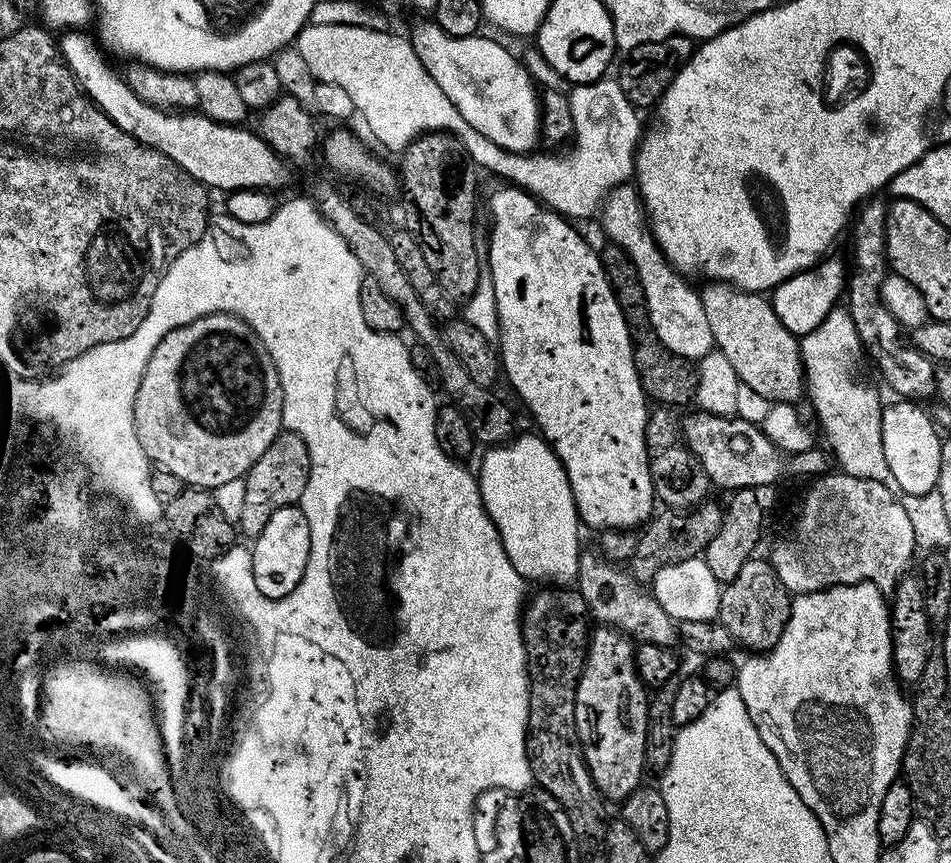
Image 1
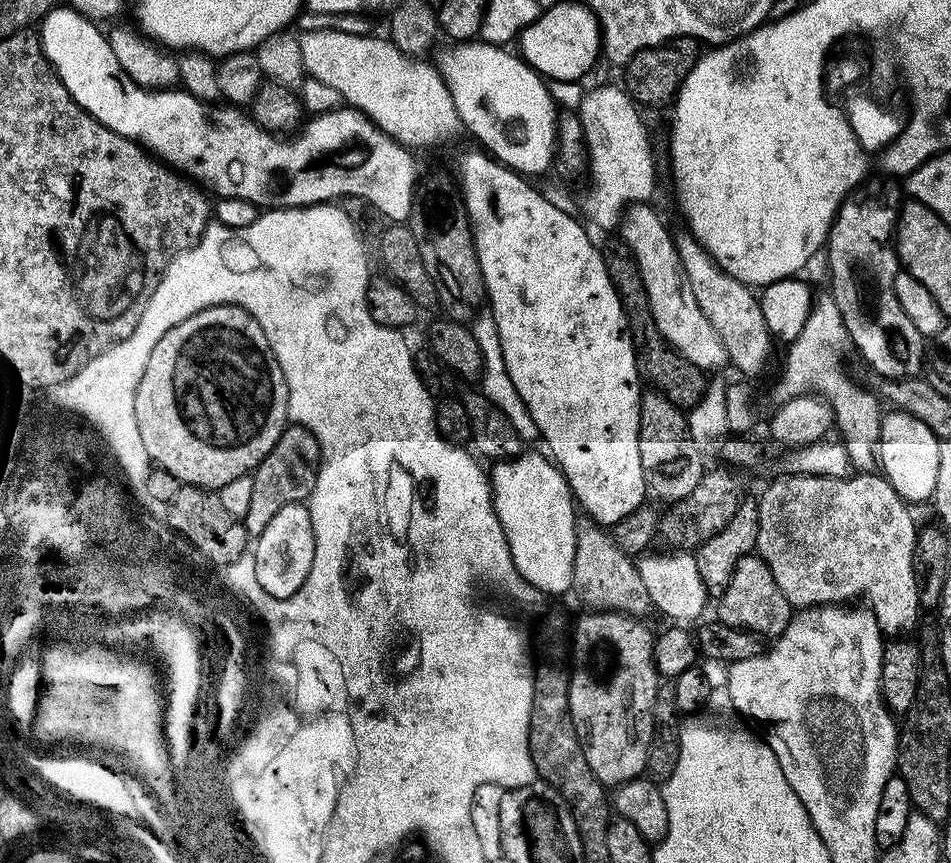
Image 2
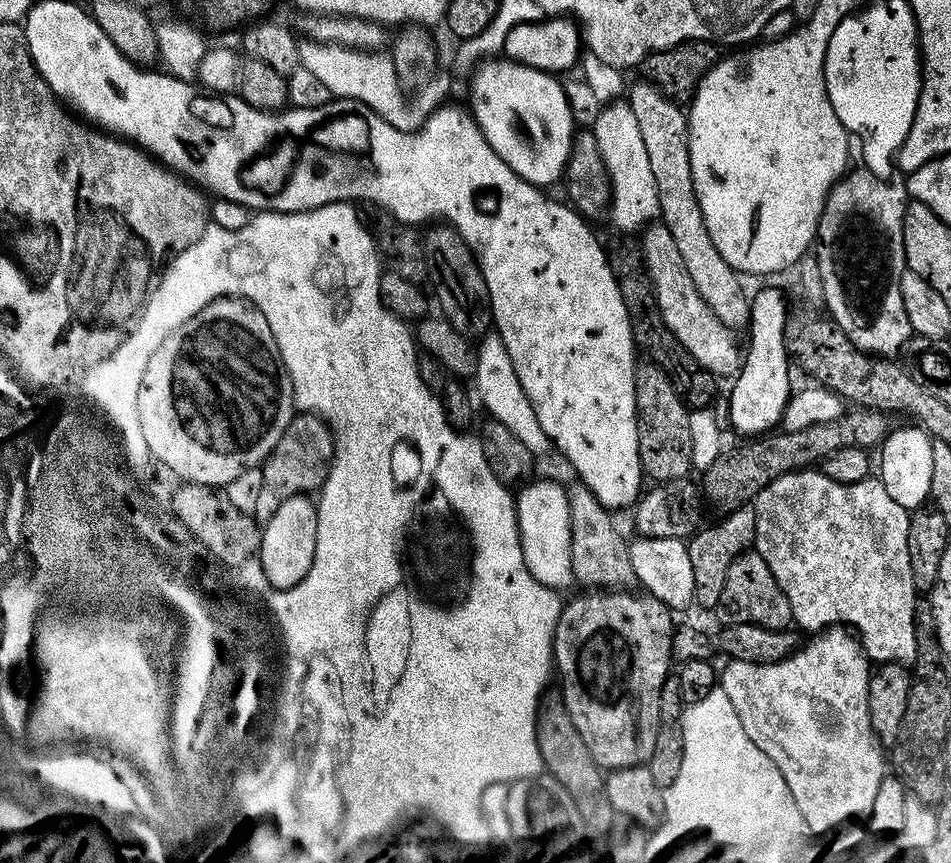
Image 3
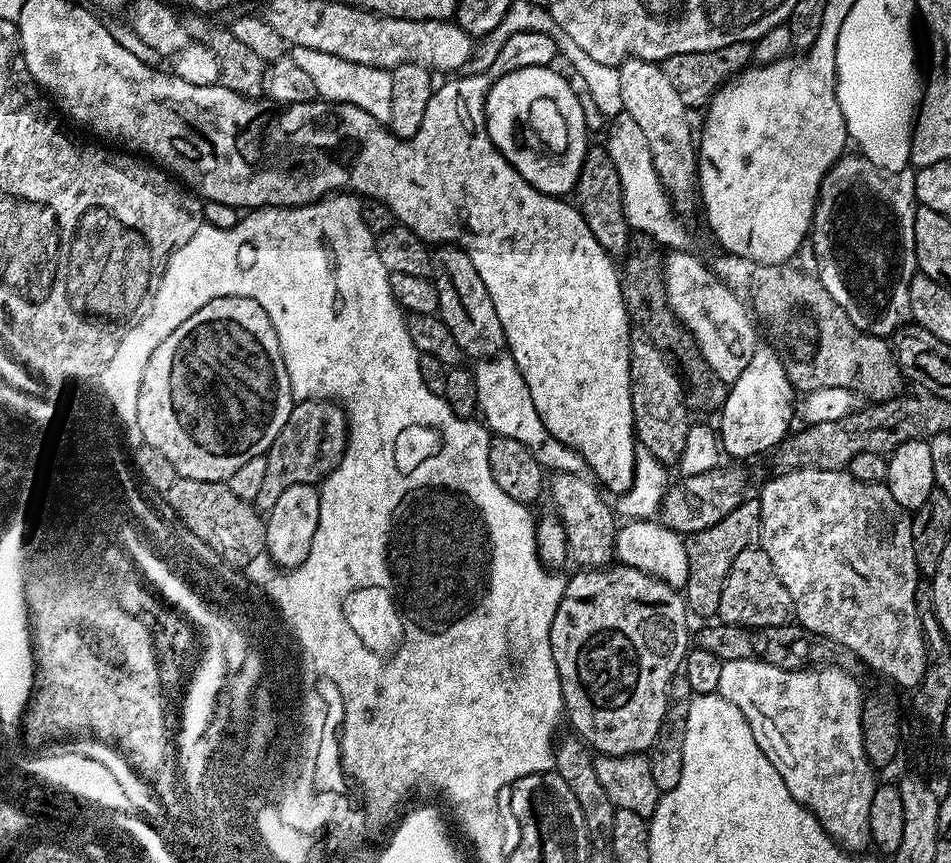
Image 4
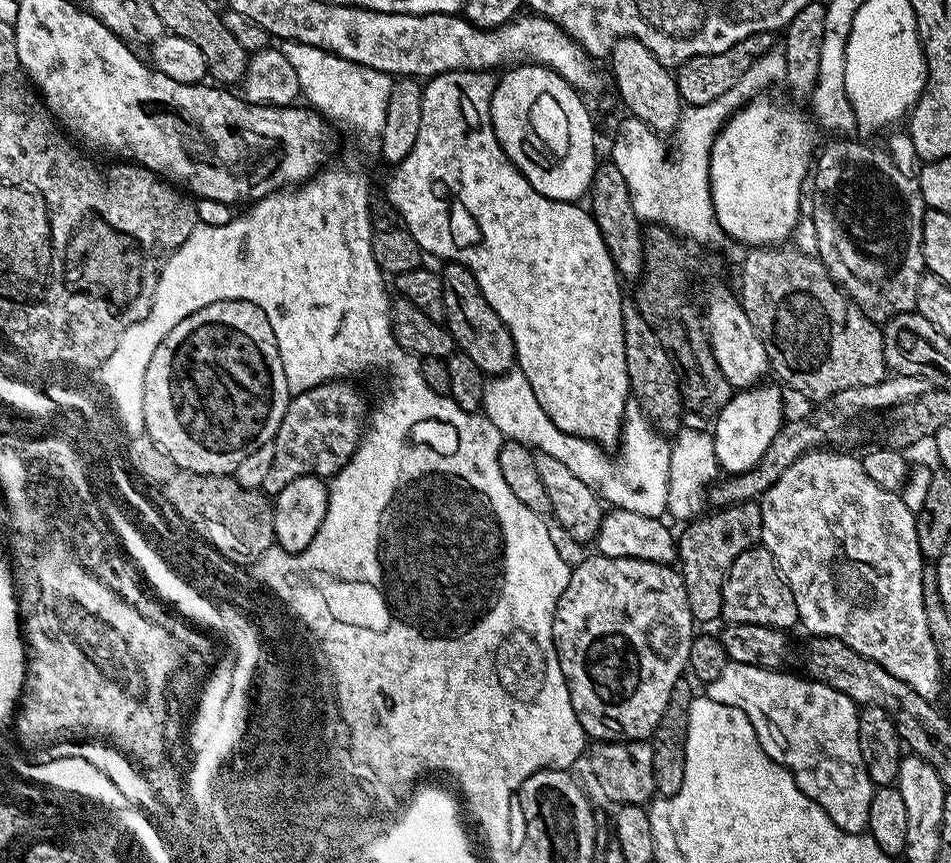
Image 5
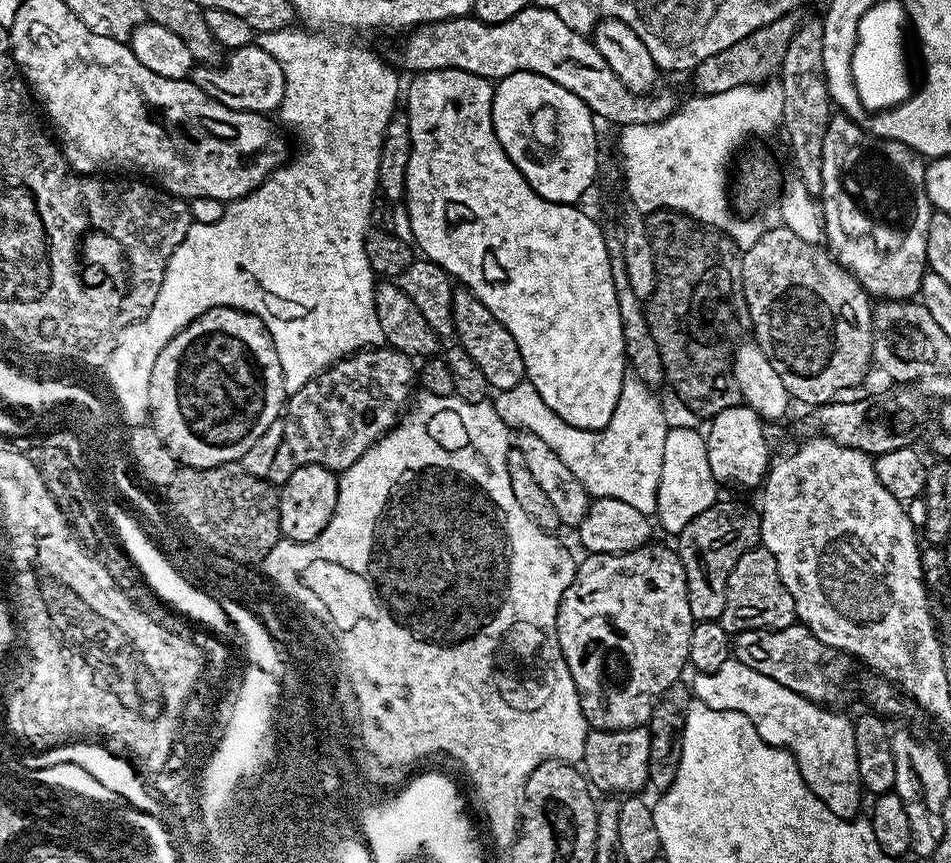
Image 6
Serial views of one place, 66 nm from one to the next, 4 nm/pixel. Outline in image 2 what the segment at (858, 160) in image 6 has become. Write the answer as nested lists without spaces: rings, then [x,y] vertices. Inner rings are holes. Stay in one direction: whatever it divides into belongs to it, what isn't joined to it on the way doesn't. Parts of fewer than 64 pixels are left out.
[[[861,186],[855,192],[851,192],[849,196],[840,204],[840,209],[836,211],[836,217],[832,219],[832,224],[828,227],[828,238],[826,241],[826,253],[828,252],[828,280],[830,291],[834,302],[838,302],[838,311],[842,313],[842,322],[846,322],[846,330],[848,338],[853,349],[860,351],[860,356],[877,372],[878,375],[884,376],[885,381],[890,380],[906,380],[916,378],[921,375],[926,359],[926,351],[924,352],[925,337],[920,335],[920,331],[914,326],[914,322],[910,322],[910,318],[906,318],[906,310],[902,310],[902,306],[898,306],[898,294],[894,294],[894,278],[902,269],[900,267],[900,257],[896,254],[896,218],[902,203],[902,192],[896,188],[868,188],[869,186]]]

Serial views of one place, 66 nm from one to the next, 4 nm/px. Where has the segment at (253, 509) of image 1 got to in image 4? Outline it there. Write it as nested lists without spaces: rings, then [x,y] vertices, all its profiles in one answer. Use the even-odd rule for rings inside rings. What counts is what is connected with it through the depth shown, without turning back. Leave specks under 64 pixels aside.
[[[302,400],[293,403],[290,410],[290,418],[286,418],[286,426],[278,430],[278,438],[274,438],[272,445],[266,453],[266,474],[260,487],[258,498],[254,501],[261,513],[272,511],[274,502],[290,486],[302,486],[303,484],[319,485],[342,462],[344,448],[348,444],[348,419],[344,417],[344,409],[341,405],[331,400]]]

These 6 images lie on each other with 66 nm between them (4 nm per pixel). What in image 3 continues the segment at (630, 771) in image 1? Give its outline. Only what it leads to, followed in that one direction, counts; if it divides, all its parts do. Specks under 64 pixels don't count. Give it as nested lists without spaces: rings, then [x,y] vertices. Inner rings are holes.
[[[600,590],[595,594],[584,594],[588,596],[576,596],[572,601],[565,603],[560,609],[560,617],[556,623],[556,632],[552,635],[552,654],[554,657],[554,668],[560,672],[559,691],[574,726],[578,726],[578,734],[582,734],[582,742],[586,742],[586,750],[590,750],[590,758],[601,770],[611,770],[613,768],[625,768],[635,764],[647,765],[650,754],[654,754],[654,742],[658,738],[660,729],[660,695],[662,686],[670,679],[668,663],[673,663],[672,655],[672,634],[674,623],[672,624],[673,609],[667,608],[658,598],[647,594],[631,596],[633,593],[628,590]]]

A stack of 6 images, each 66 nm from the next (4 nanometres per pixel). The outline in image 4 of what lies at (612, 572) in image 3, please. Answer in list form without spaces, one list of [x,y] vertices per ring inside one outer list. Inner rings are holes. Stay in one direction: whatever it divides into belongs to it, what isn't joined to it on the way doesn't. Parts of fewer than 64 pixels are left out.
[[[553,472],[547,481],[546,492],[552,495],[552,504],[560,515],[557,516],[559,523],[564,525],[564,537],[571,559],[576,559],[581,569],[611,565],[614,560],[618,516],[597,481],[584,474]]]

